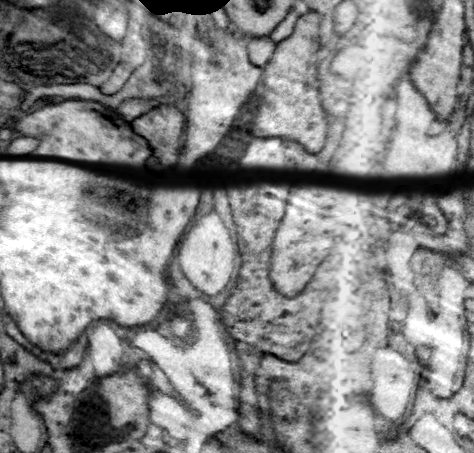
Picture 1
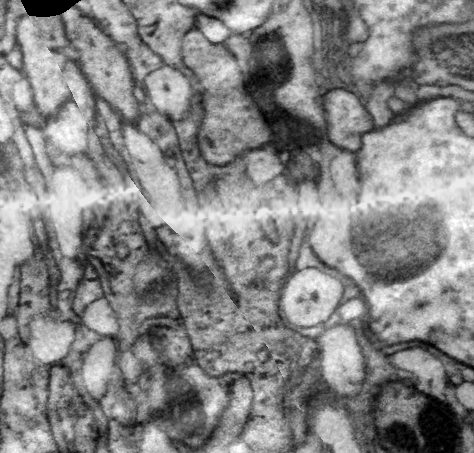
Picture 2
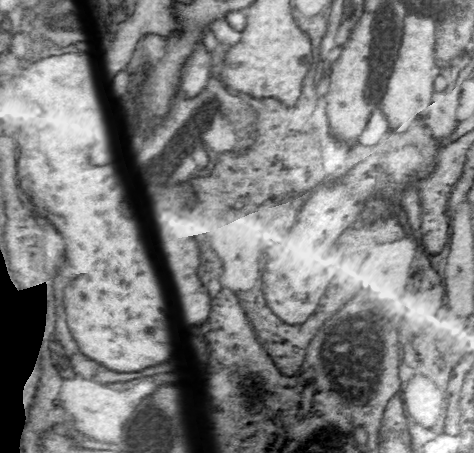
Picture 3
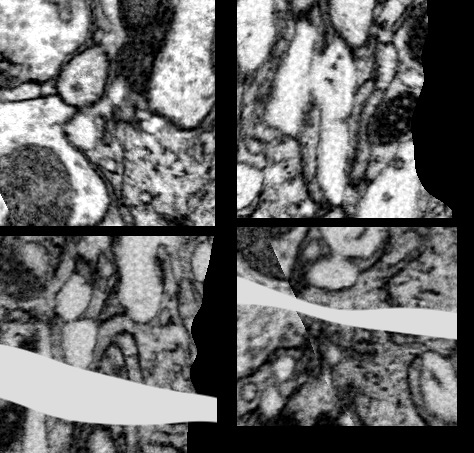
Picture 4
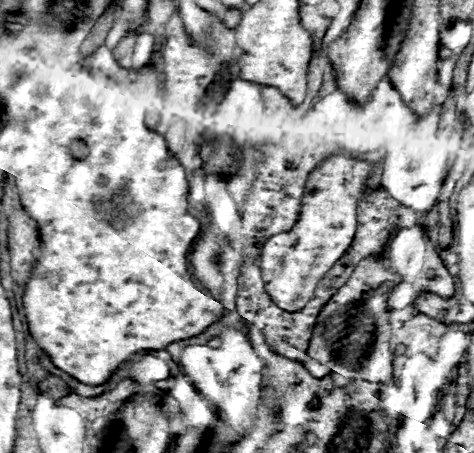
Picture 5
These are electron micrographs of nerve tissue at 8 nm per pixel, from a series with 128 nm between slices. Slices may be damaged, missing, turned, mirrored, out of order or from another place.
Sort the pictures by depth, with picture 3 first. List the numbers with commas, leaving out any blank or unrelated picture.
3, 5, 1, 2, 4

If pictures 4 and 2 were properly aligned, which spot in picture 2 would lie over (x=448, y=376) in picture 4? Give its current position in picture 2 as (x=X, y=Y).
(x=217, y=392)

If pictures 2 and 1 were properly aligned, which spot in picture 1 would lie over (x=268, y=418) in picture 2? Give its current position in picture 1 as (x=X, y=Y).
(x=246, y=411)

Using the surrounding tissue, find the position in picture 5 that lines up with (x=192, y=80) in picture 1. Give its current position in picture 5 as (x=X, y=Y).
(x=167, y=25)

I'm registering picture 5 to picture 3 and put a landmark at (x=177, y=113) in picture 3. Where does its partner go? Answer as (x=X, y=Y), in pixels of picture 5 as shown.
(x=200, y=96)

